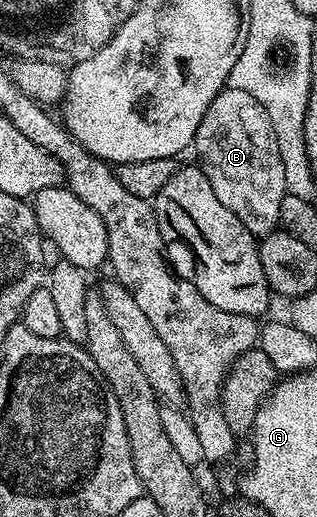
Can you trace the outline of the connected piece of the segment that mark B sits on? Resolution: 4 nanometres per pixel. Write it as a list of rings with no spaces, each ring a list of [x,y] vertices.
[[[224,87],[209,105],[205,117],[201,117],[193,151],[199,154],[198,166],[203,168],[205,177],[209,177],[213,193],[217,193],[221,205],[225,205],[225,209],[235,214],[241,225],[245,225],[245,229],[249,229],[256,237],[262,237],[280,226],[281,201],[288,194],[285,185],[285,165],[281,165],[281,153],[277,149],[277,137],[273,133],[269,113],[265,113],[257,97],[249,97],[249,93],[241,89]]]

